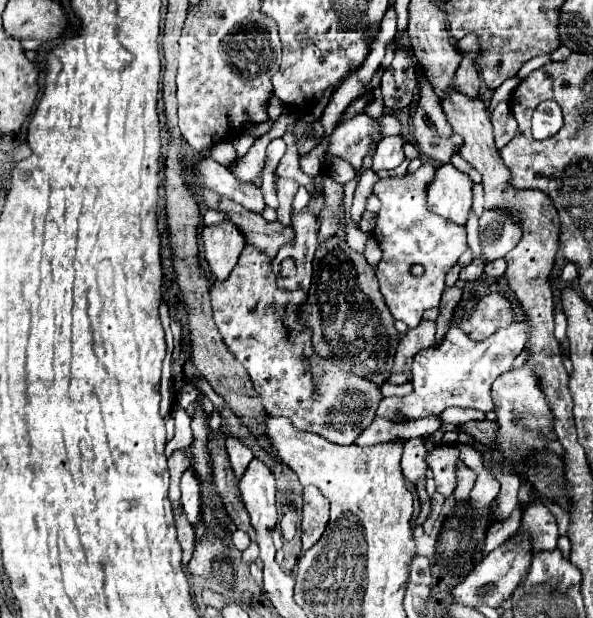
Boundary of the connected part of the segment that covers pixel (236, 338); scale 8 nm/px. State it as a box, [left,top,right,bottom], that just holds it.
[210,244,382,444]

